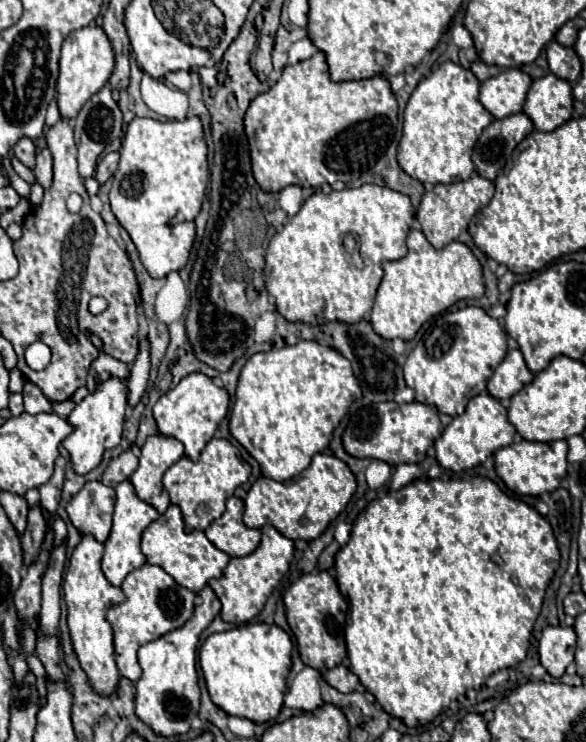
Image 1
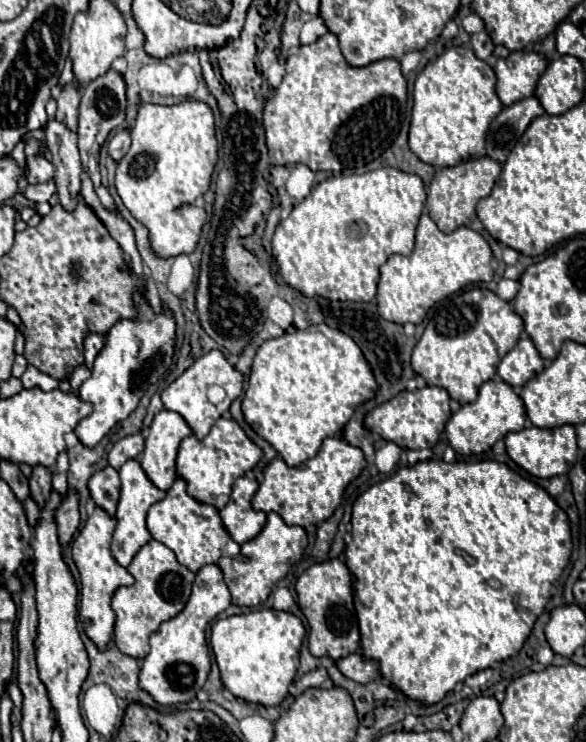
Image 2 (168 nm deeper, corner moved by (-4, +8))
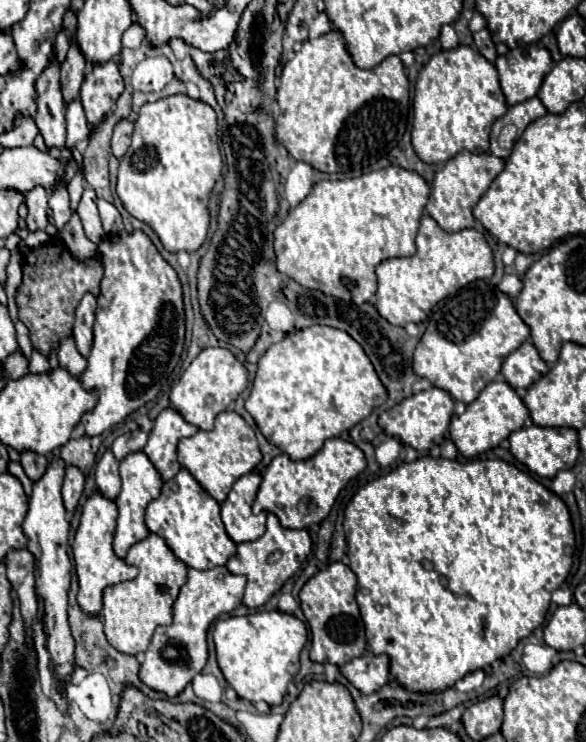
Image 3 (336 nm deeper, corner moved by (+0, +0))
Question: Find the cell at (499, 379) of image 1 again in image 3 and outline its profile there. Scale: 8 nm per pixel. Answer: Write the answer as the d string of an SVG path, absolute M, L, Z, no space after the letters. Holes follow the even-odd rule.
M528 340L514 350L502 366L502 376L512 388L528 388L548 374L548 364L540 358L536 346Z

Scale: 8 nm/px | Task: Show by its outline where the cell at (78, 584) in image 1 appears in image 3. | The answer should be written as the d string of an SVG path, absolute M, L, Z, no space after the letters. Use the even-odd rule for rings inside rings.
M94 492L82 506L82 516L80 516L80 526L74 536L72 552L74 552L74 564L76 564L76 574L78 574L78 602L84 612L98 616L102 610L102 590L106 586L112 586L116 582L132 580L138 570L134 566L128 566L126 560L116 556L112 548L114 532L116 532L116 518L118 518L118 506L114 500L102 496L100 492Z

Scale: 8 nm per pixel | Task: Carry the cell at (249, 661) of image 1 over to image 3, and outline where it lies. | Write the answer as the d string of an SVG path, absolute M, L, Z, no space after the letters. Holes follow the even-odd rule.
M264 610L248 616L230 616L218 620L214 626L214 644L218 666L224 672L226 682L236 690L240 698L250 702L268 702L276 706L282 702L288 684L300 670L300 650L308 640L308 632L302 620L280 610Z

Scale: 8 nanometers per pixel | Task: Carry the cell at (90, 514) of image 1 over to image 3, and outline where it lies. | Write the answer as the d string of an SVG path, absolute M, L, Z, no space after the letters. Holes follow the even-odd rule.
M106 450L96 464L96 484L98 492L106 498L114 500L120 492L120 474L118 474L118 460L114 458L112 450Z

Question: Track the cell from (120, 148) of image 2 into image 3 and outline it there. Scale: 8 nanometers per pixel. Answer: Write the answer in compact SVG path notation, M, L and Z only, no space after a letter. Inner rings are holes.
M120 120L116 126L114 126L114 134L112 134L112 154L116 158L122 158L130 146L130 136L132 136L132 130L134 130L134 124L130 120Z

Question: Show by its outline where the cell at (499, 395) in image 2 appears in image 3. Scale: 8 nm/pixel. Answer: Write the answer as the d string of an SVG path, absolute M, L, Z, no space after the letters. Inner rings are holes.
M494 380L480 392L480 396L472 404L466 406L464 414L458 414L452 418L450 436L452 436L458 452L466 458L472 458L490 448L496 448L502 440L506 440L510 436L510 432L524 428L524 422L528 416L530 416L530 412L526 408L526 404L522 402L522 398L516 394L516 390L504 380Z

